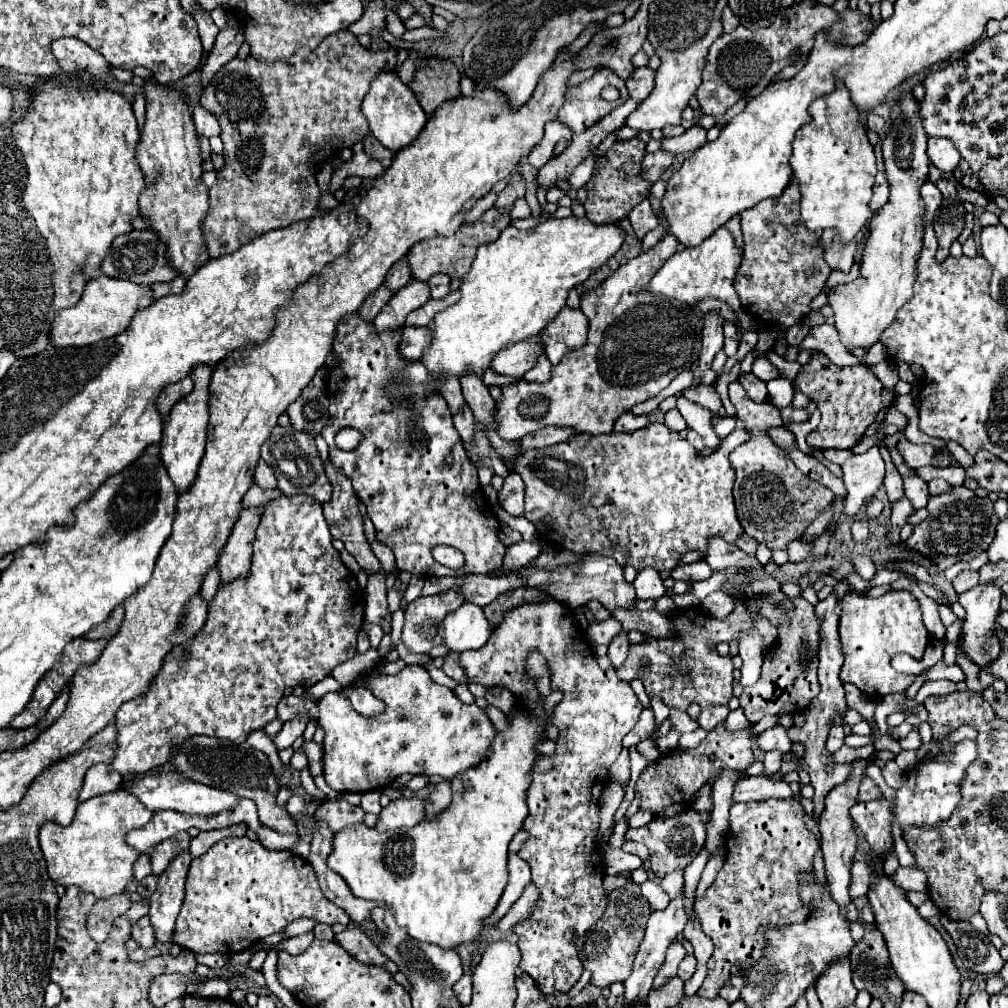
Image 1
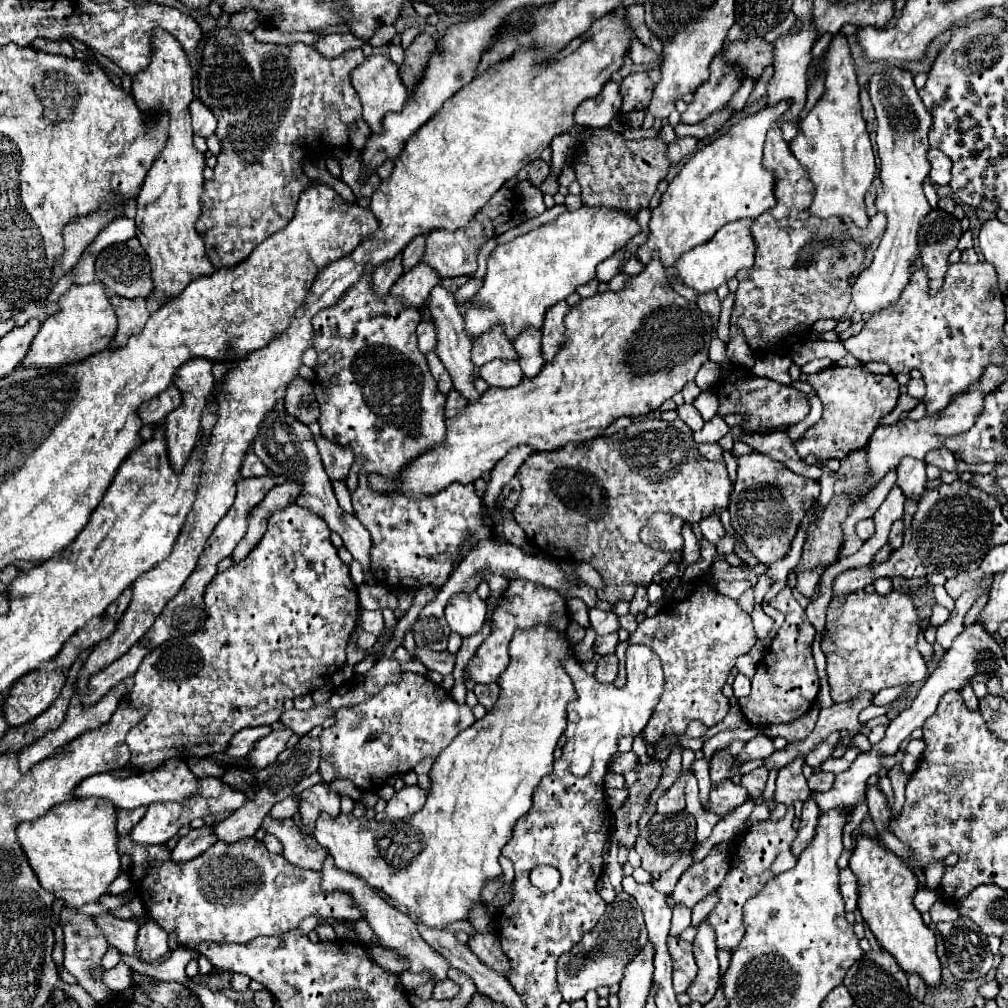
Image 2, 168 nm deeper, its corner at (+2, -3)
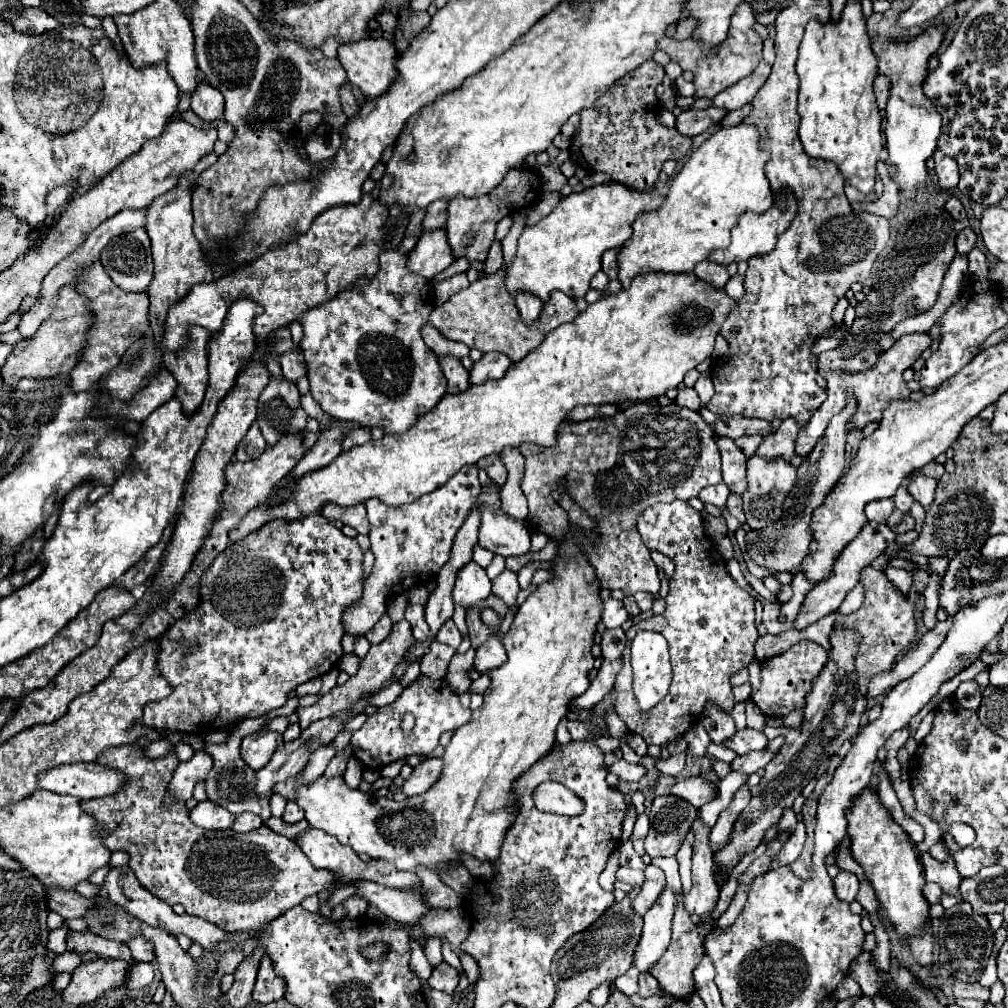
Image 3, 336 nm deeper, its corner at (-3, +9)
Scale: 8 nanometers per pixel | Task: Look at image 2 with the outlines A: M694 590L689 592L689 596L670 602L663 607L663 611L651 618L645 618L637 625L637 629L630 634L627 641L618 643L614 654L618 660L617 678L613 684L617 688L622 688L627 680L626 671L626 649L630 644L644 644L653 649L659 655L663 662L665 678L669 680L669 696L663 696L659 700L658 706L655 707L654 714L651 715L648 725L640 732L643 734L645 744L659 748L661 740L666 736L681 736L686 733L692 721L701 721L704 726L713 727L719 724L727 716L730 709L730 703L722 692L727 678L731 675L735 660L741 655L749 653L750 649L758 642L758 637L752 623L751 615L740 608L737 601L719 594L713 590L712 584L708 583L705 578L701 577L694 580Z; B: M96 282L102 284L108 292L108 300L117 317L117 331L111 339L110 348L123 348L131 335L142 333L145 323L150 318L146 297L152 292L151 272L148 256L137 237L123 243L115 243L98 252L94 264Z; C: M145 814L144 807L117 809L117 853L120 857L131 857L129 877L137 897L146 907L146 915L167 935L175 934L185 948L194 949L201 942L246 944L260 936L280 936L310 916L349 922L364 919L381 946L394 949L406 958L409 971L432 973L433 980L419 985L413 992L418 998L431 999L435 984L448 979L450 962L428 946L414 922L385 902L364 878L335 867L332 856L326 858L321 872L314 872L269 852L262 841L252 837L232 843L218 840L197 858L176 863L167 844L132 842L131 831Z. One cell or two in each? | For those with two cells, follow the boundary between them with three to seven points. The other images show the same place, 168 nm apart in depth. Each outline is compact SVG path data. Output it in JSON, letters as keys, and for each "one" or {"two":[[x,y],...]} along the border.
{"A":"one","B":{"two":[[108,292],[131,299],[135,297],[145,298]]},"C":{"two":[[320,872],[320,884],[328,890],[341,889],[347,892],[362,911],[364,918]]}}

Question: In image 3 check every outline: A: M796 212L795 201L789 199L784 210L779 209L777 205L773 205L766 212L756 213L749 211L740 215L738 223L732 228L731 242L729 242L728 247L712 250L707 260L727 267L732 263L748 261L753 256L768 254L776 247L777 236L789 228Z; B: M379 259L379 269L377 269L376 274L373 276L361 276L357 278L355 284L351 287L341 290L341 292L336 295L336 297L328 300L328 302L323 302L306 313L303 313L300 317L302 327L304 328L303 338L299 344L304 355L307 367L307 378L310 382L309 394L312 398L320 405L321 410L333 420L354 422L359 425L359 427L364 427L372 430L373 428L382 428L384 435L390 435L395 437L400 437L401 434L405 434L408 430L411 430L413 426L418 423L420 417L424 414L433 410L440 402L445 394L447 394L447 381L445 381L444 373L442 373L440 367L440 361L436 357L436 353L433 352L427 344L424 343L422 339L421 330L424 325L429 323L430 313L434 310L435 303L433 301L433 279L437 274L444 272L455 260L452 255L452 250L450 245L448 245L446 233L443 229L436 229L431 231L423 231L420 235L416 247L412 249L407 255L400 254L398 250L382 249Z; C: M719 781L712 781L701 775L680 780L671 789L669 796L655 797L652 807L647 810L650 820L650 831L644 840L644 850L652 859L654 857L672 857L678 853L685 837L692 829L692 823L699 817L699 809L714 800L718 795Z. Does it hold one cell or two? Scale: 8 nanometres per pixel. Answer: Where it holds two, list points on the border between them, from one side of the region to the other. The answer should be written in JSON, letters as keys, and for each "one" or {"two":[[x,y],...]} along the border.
{"A":"one","B":{"two":[[407,255],[405,267],[431,282]]},"C":{"two":[[672,794],[689,801],[698,809]]}}

